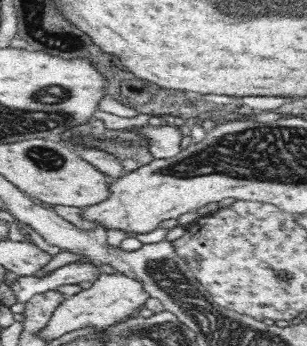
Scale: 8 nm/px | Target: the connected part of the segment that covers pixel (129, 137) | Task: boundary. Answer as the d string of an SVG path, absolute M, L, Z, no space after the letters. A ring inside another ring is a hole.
M96 118L68 128L58 139L113 154L122 163L125 173L134 172L155 159L148 150L149 138L141 136L135 129L106 129Z

